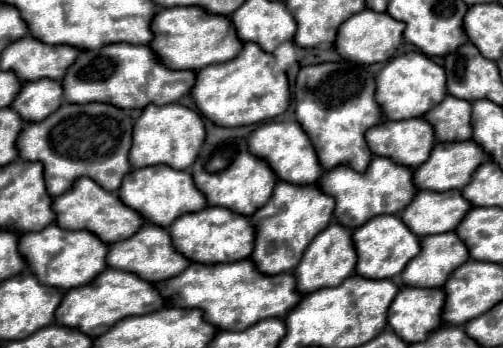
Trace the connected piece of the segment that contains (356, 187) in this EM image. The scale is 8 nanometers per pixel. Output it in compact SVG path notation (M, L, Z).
M374 156L364 174L354 172L348 166L338 166L334 170L328 170L318 180L318 184L326 194L334 196L336 220L342 226L354 230L354 228L360 228L362 224L366 224L366 220L372 220L374 216L400 214L402 208L406 208L406 204L410 204L410 200L414 200L414 192L418 192L418 188L414 188L414 184L410 184L410 172L414 172L414 170L410 170L408 166L396 164L390 158Z

